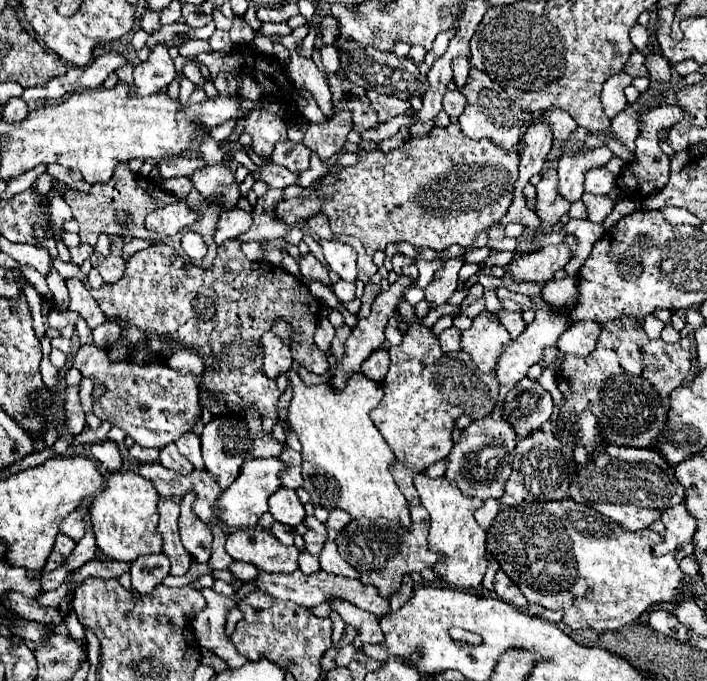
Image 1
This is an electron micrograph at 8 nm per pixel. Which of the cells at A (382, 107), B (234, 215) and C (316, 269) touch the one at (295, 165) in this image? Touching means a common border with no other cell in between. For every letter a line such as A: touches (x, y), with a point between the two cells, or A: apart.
A: apart
B: apart
C: apart

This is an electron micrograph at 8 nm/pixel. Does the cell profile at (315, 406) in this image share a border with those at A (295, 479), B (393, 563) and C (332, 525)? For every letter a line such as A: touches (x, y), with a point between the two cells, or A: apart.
A: touches (302, 476)
B: touches (386, 518)
C: touches (344, 510)

